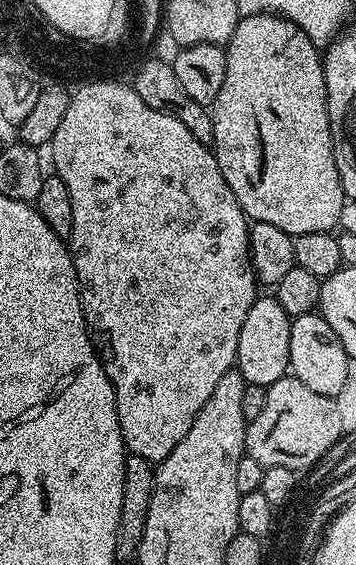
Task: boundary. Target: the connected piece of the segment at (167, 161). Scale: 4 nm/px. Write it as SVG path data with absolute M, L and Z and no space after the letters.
M119 87L119 105L115 105L115 111L107 111L107 107L103 107L103 111L63 113L63 121L59 121L59 129L55 129L53 134L51 150L52 170L61 178L63 185L67 185L67 193L71 193L71 233L67 236L67 246L73 256L77 285L81 289L85 325L99 348L105 375L113 383L113 392L117 398L117 416L126 452L143 457L154 465L162 463L171 453L171 449L175 449L175 445L179 445L179 441L187 437L187 429L191 429L199 409L203 409L203 405L207 405L207 397L215 393L219 377L234 370L239 329L243 329L247 309L251 309L251 305L259 298L259 284L253 275L253 266L249 260L250 220L239 201L235 201L235 193L231 193L231 185L227 185L219 169L217 156L212 150L195 137L191 137L183 121L175 121L175 117L159 113L159 109L146 110L141 100L125 88Z

